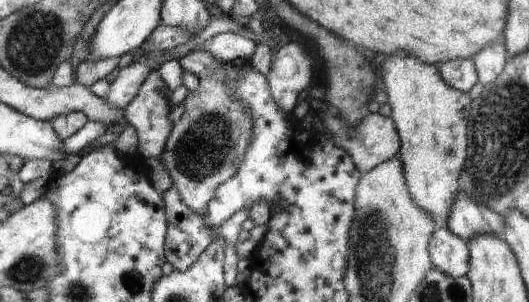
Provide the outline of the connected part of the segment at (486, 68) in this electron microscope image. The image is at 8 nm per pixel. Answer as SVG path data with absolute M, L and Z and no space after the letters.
M504 43L487 46L472 58L477 72L477 80L485 87L494 82L507 65L507 52Z

